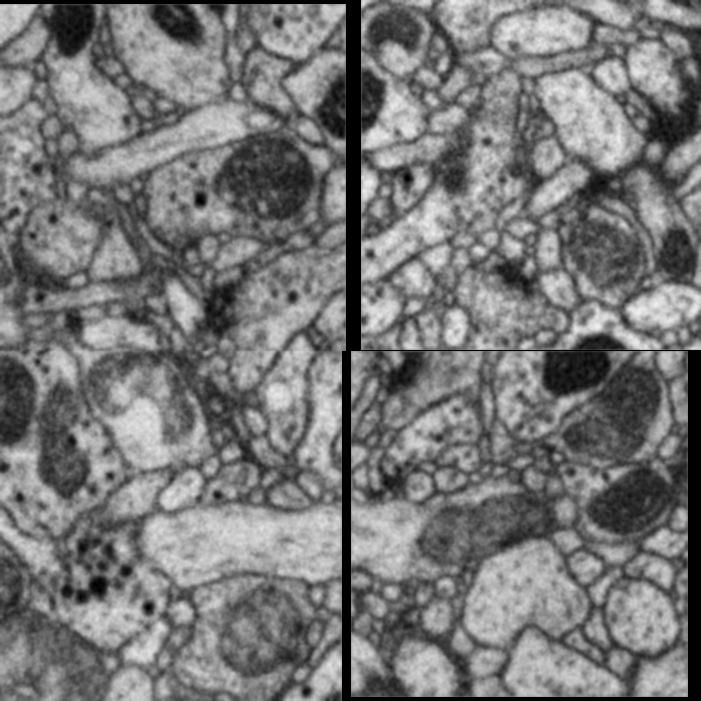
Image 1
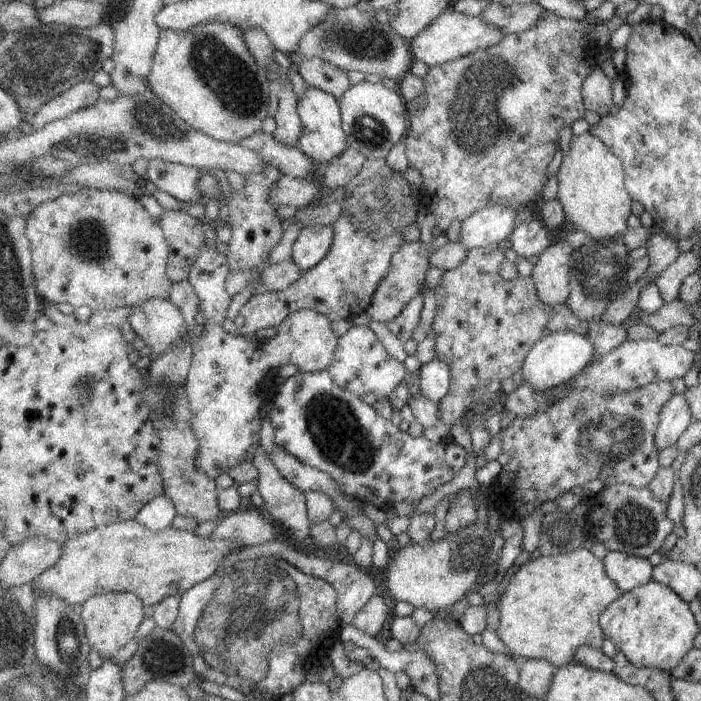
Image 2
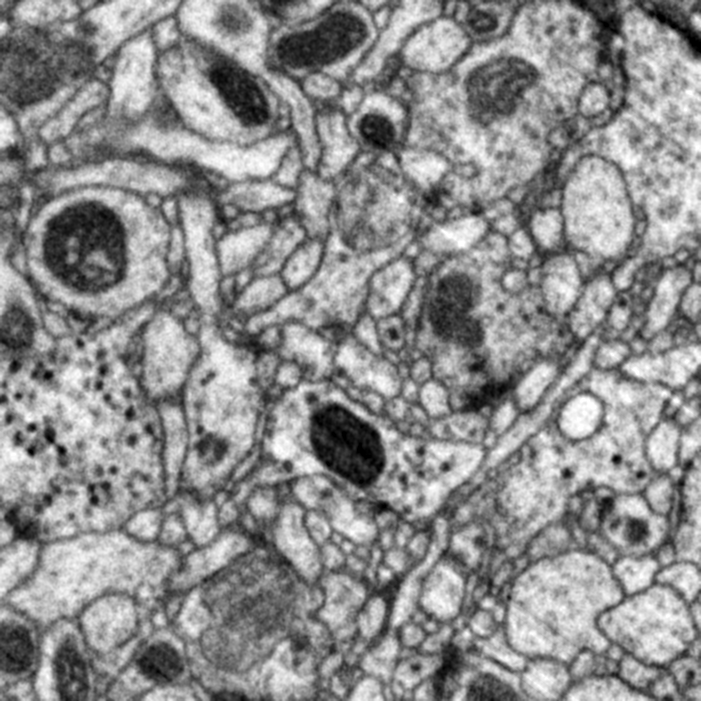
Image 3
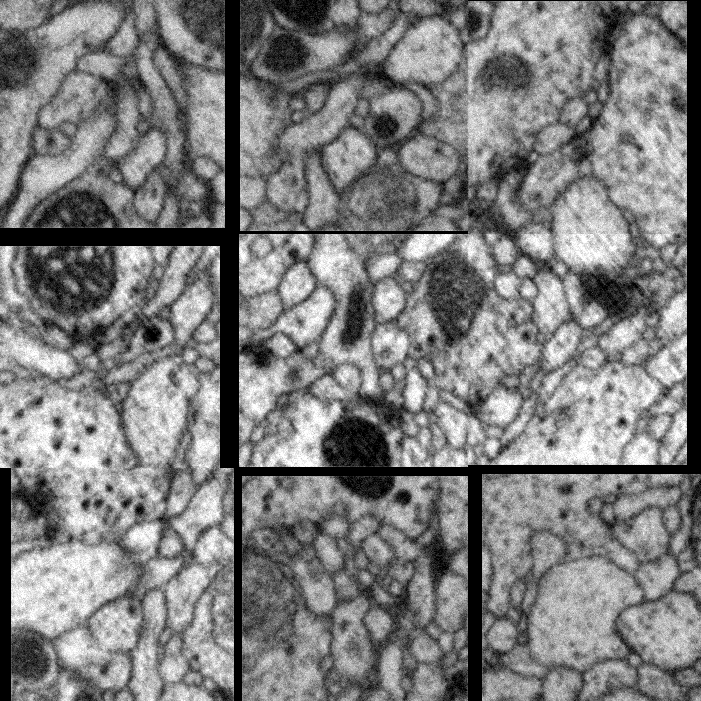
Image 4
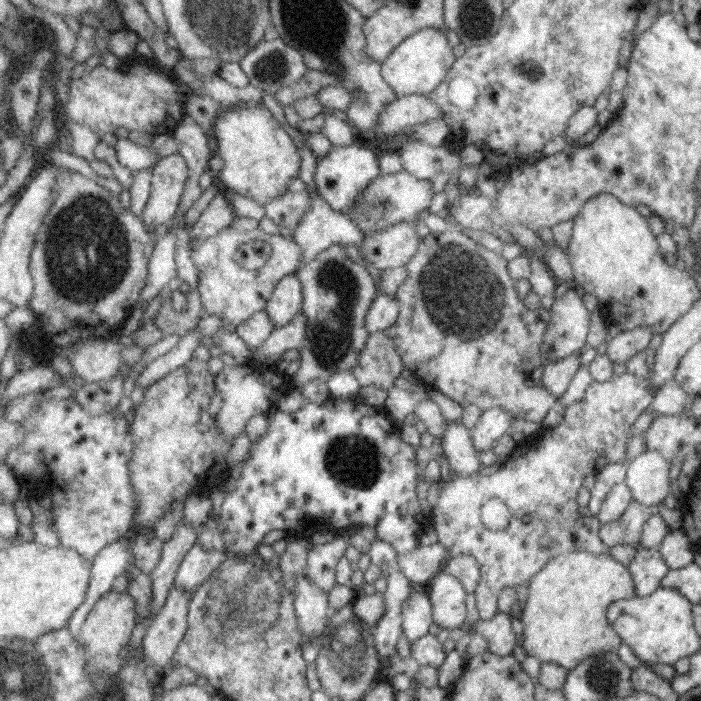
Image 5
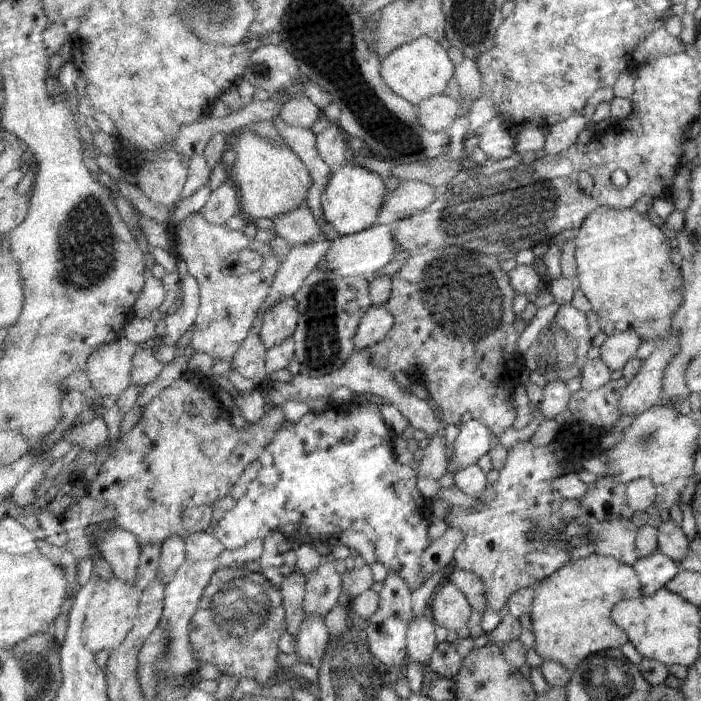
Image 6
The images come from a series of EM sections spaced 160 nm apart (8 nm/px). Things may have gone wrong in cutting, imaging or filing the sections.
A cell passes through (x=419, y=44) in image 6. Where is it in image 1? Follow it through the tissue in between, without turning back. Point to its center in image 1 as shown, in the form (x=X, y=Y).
(x=546, y=31)

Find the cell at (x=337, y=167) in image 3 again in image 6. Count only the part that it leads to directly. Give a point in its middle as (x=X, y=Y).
(x=353, y=203)

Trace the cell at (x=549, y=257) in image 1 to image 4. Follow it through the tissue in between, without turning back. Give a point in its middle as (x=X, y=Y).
(x=550, y=310)

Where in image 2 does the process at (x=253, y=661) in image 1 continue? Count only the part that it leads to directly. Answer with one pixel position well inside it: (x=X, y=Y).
(x=257, y=627)

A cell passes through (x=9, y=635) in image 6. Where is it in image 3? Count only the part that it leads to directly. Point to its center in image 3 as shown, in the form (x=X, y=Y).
(x=72, y=574)

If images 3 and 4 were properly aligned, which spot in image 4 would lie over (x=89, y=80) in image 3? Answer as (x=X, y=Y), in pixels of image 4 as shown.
(x=80, y=74)

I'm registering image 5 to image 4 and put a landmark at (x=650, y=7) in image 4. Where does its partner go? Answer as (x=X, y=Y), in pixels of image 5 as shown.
(x=665, y=6)

